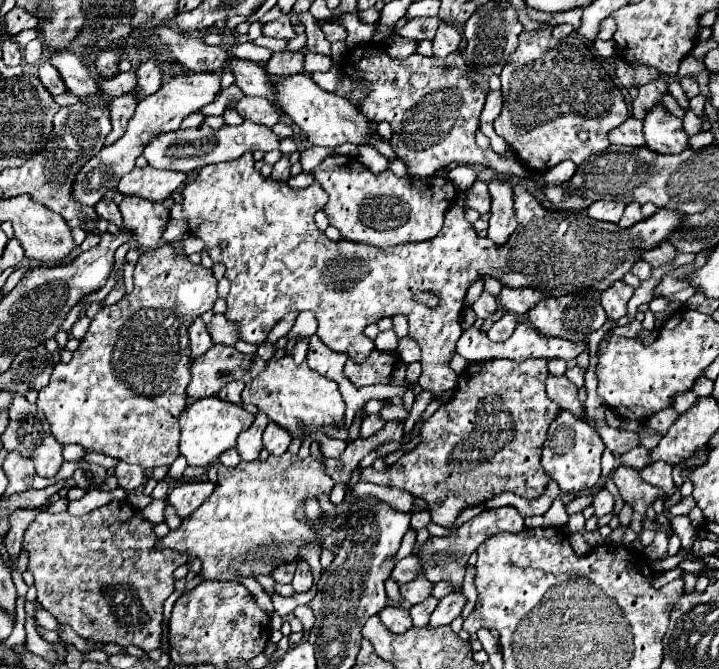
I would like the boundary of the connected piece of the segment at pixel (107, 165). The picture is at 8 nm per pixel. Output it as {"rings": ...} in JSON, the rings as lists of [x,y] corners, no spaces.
{"rings":[[[187,73],[183,77],[173,77],[169,83],[163,83],[161,89],[143,101],[139,101],[133,117],[129,119],[129,127],[123,137],[119,137],[113,145],[103,147],[83,169],[79,169],[75,177],[75,185],[71,187],[71,197],[83,205],[95,205],[103,199],[103,195],[111,189],[117,189],[123,175],[127,175],[135,167],[135,159],[143,153],[143,147],[149,143],[151,137],[179,129],[183,117],[189,113],[197,113],[203,105],[211,103],[215,93],[221,89],[221,75],[219,73]]]}

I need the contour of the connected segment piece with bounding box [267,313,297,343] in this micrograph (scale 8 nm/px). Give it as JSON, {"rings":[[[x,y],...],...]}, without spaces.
{"rings":[[[291,313],[291,315],[287,315],[283,321],[279,321],[271,331],[269,331],[269,335],[267,335],[267,341],[271,341],[271,343],[275,343],[277,339],[281,339],[281,337],[285,337],[287,335],[287,331],[291,329],[291,325],[293,325],[293,319],[297,317],[297,313]]]}

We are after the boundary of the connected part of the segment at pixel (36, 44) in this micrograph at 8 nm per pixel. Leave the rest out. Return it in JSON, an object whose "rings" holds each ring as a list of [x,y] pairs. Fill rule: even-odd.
{"rings":[[[35,39],[27,44],[24,50],[24,57],[27,63],[38,66],[43,54],[42,42]]]}

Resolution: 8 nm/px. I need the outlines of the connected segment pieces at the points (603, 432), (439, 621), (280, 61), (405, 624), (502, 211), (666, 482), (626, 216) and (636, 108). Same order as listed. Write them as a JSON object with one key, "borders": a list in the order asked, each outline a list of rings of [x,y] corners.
{"borders":[[[[597,427],[597,431],[601,435],[605,447],[609,447],[615,455],[623,455],[629,449],[639,445],[639,433],[619,431],[619,429],[613,429],[613,427]]],[[[463,593],[459,595],[445,595],[443,599],[439,599],[439,605],[437,609],[431,613],[431,619],[429,619],[429,627],[441,627],[441,625],[449,625],[463,609],[465,605],[465,597]]],[[[277,51],[273,53],[273,57],[267,61],[267,73],[269,75],[279,75],[279,77],[285,77],[285,75],[293,75],[293,73],[299,73],[303,71],[303,53],[287,53],[287,51]]],[[[385,607],[379,613],[379,619],[393,633],[405,633],[411,629],[411,615],[407,609],[401,607]]],[[[491,179],[489,181],[489,193],[491,193],[491,219],[489,219],[489,239],[497,245],[503,245],[509,235],[517,227],[517,219],[513,213],[513,191],[511,181],[507,179]]],[[[655,461],[655,465],[647,465],[645,469],[639,471],[639,475],[649,485],[661,487],[667,495],[673,495],[675,483],[673,483],[673,477],[671,477],[671,465],[667,465],[665,461]]],[[[629,203],[627,207],[625,207],[625,213],[623,213],[623,217],[621,217],[621,221],[619,221],[619,227],[631,227],[633,223],[637,223],[639,219],[643,219],[643,213],[641,213],[641,205],[635,205],[635,203]]],[[[651,81],[647,85],[641,85],[637,87],[639,89],[639,97],[633,99],[631,103],[631,115],[635,119],[643,119],[645,113],[661,101],[661,95],[667,91],[667,85],[663,81]]]]}

